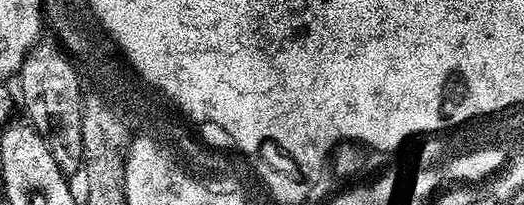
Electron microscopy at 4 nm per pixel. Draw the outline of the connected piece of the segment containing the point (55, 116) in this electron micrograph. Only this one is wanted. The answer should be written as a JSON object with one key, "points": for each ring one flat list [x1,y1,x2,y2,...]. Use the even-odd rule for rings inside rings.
{"points":[[38,43,37,47,32,48,23,62,19,73,19,100,25,103,28,123,47,142,51,158,55,158,59,170,66,174,80,173,83,168,83,91,81,80,77,77,79,68,56,43,45,43]]}

